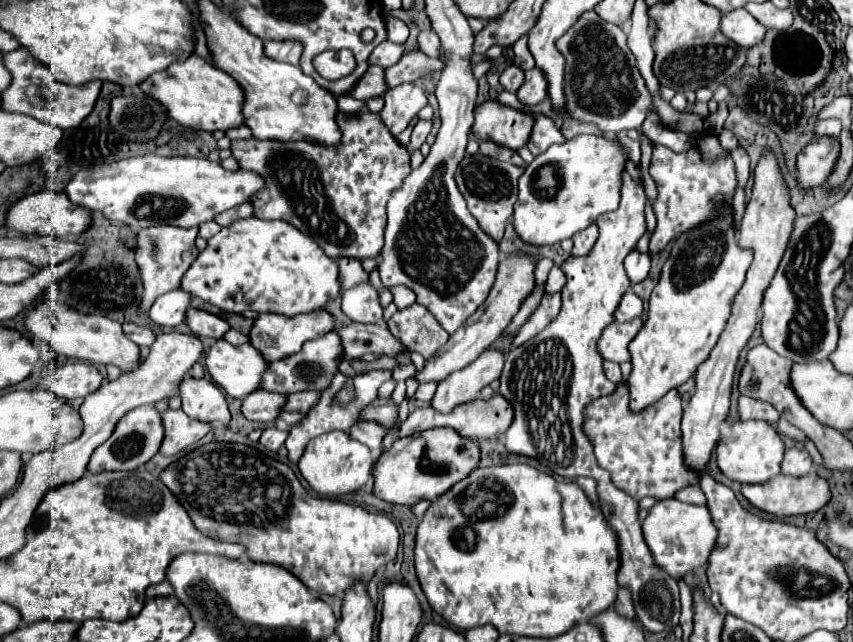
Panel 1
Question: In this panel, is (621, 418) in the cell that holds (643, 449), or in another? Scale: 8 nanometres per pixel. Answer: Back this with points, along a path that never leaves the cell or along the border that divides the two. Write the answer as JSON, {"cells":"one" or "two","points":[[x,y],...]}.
{"cells":"one","points":[[632,434]]}

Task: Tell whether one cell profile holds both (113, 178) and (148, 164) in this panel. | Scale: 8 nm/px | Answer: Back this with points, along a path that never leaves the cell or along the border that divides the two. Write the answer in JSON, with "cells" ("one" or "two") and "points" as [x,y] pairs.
{"cells":"one","points":[[143,182]]}

